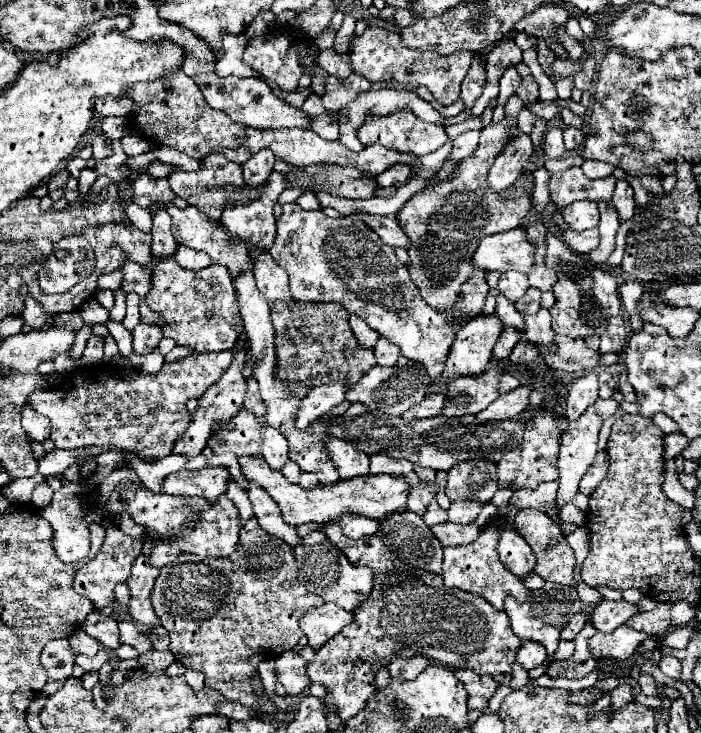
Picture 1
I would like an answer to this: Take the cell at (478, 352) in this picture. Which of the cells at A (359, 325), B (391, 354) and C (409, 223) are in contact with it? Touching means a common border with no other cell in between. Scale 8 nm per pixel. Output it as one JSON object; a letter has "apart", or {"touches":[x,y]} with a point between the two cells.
{"A":"apart","B":"apart","C":{"touches":[471,319]}}

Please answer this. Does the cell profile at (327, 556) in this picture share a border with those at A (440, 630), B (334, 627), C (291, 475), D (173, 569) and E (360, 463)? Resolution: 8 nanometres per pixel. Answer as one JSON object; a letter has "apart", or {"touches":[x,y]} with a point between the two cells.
{"A":{"touches":[352,564]},"B":{"touches":[338,606]},"C":"apart","D":{"touches":[301,583]},"E":"apart"}

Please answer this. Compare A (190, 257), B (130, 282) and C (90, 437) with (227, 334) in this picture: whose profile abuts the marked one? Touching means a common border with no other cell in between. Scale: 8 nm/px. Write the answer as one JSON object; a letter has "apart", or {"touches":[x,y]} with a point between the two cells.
{"A":{"touches":[189,269]},"B":{"touches":[150,280]},"C":{"touches":[212,351]}}

